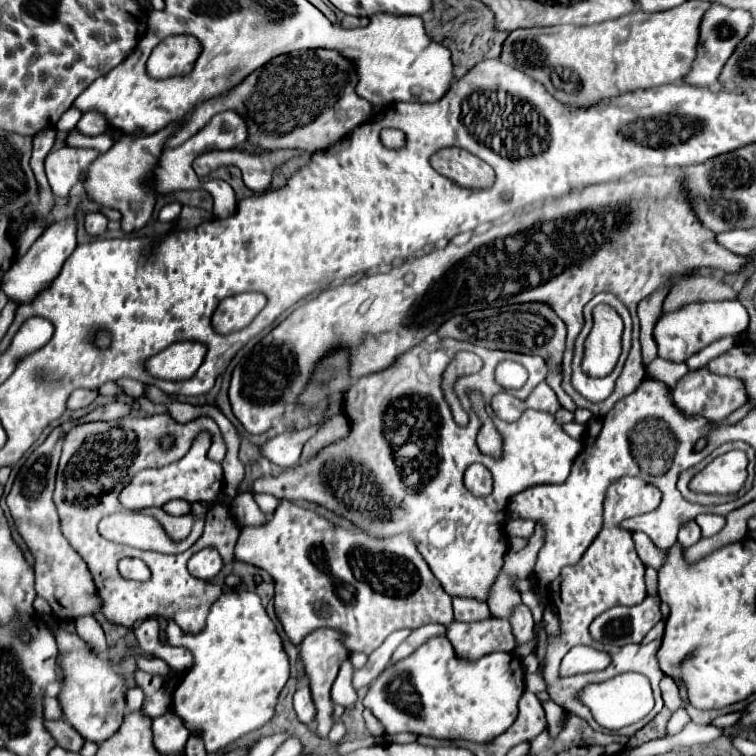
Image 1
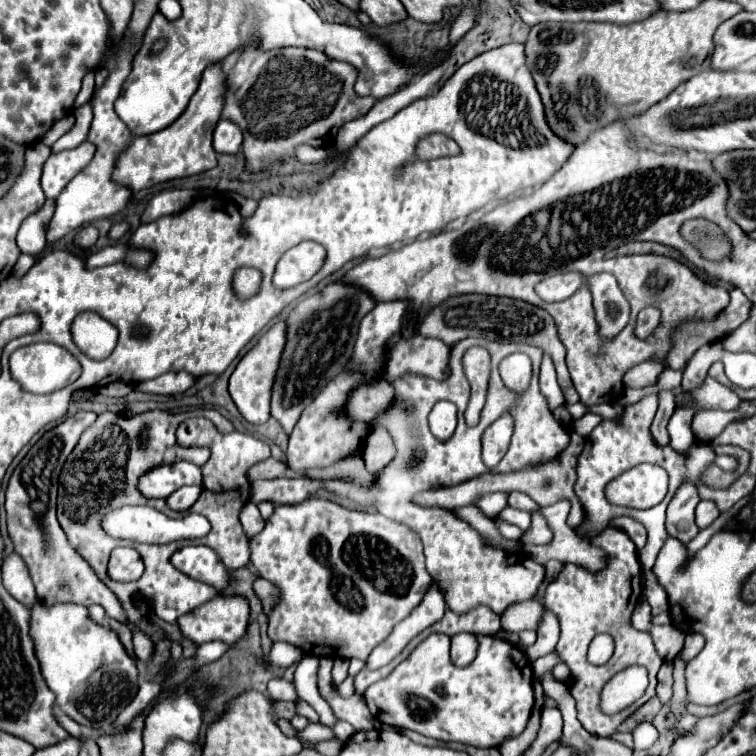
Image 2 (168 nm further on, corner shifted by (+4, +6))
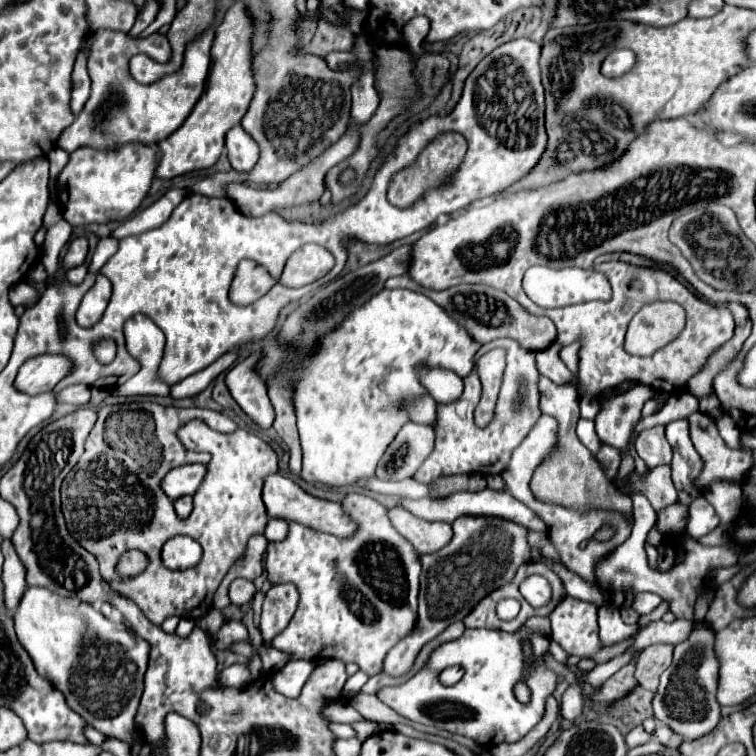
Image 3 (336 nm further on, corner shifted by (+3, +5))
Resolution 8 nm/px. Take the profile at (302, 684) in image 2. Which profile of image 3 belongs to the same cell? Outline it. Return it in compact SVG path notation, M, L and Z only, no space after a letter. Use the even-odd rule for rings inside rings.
M355 721L355 723L351 723L351 727L355 729L359 741L365 741L365 737L371 737L373 733L379 731L379 725L373 721Z

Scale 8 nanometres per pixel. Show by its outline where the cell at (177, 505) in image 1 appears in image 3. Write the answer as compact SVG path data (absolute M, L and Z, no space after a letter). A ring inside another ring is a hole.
M185 495L185 497L179 497L173 501L175 505L175 511L179 517L187 517L191 511L193 511L193 497L191 495Z

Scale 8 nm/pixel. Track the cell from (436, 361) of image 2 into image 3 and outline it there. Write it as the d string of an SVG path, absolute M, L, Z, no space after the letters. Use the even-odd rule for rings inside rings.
M419 365L417 373L421 377L421 385L425 385L427 393L437 403L455 401L463 393L461 377L449 373L449 369L425 369L425 365Z

